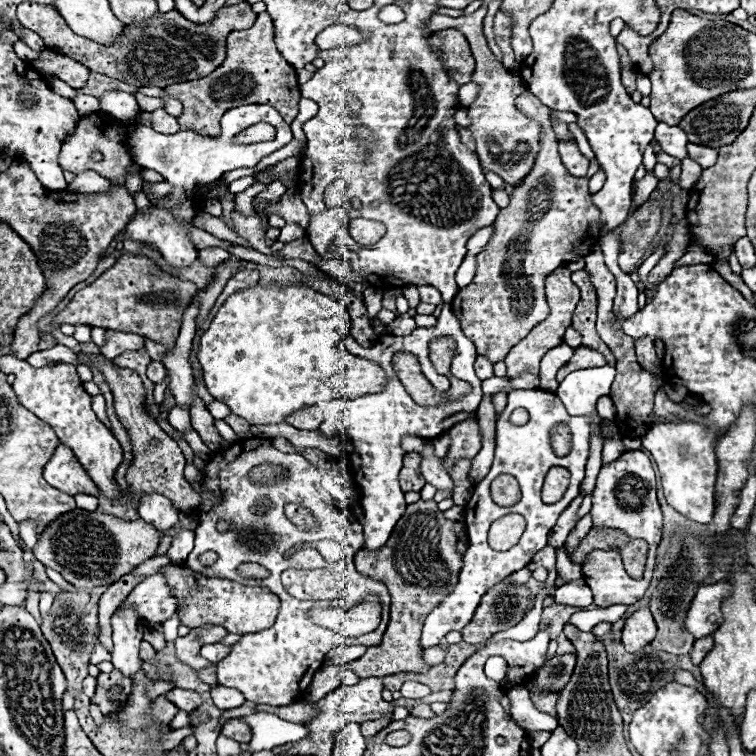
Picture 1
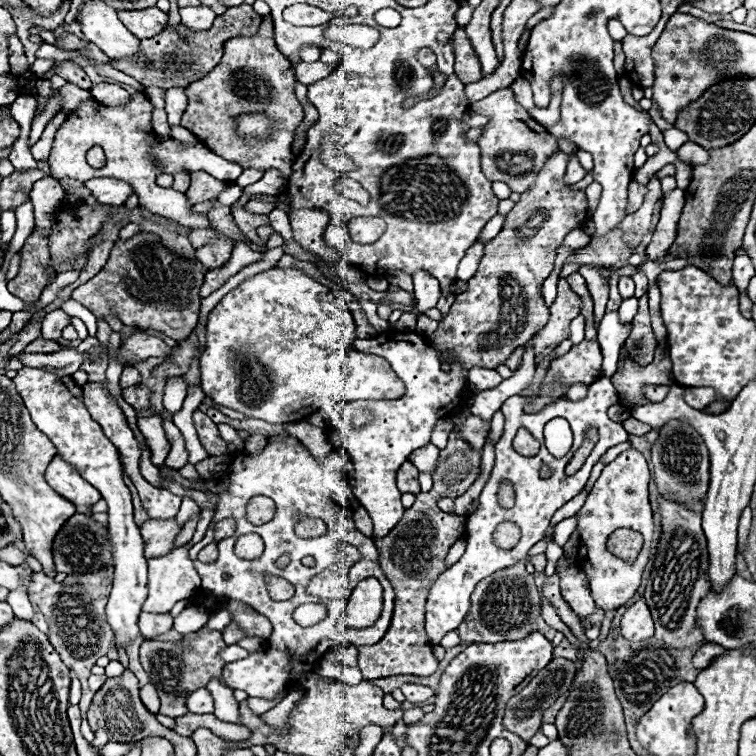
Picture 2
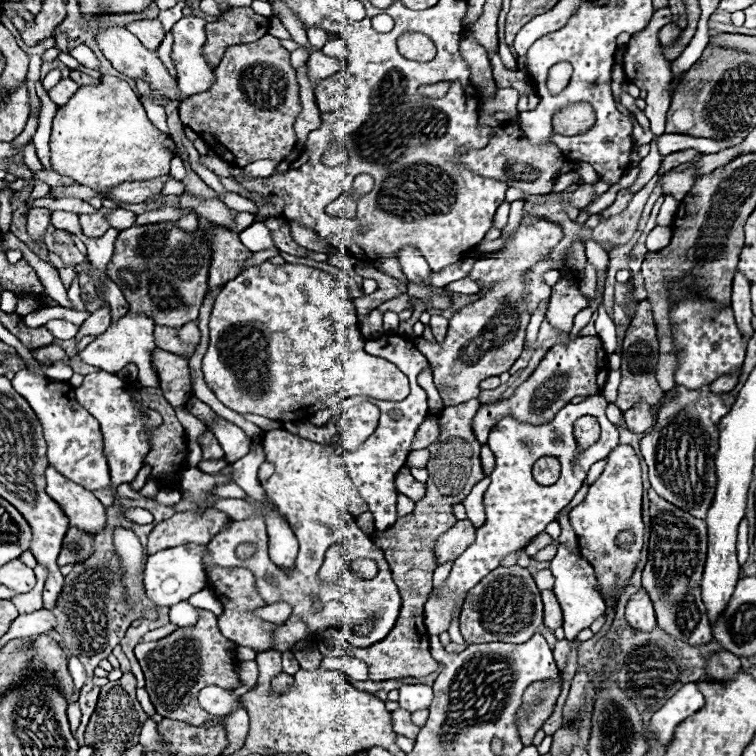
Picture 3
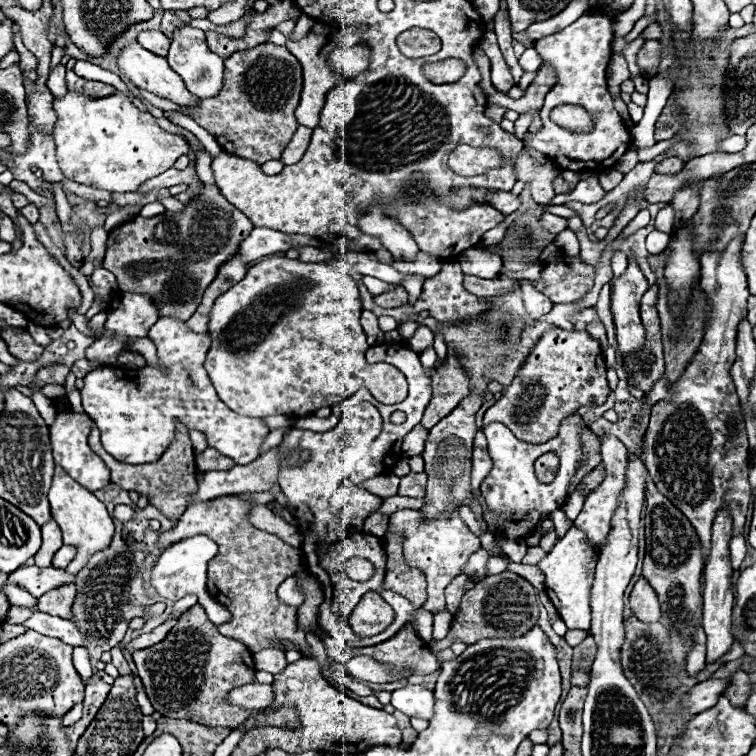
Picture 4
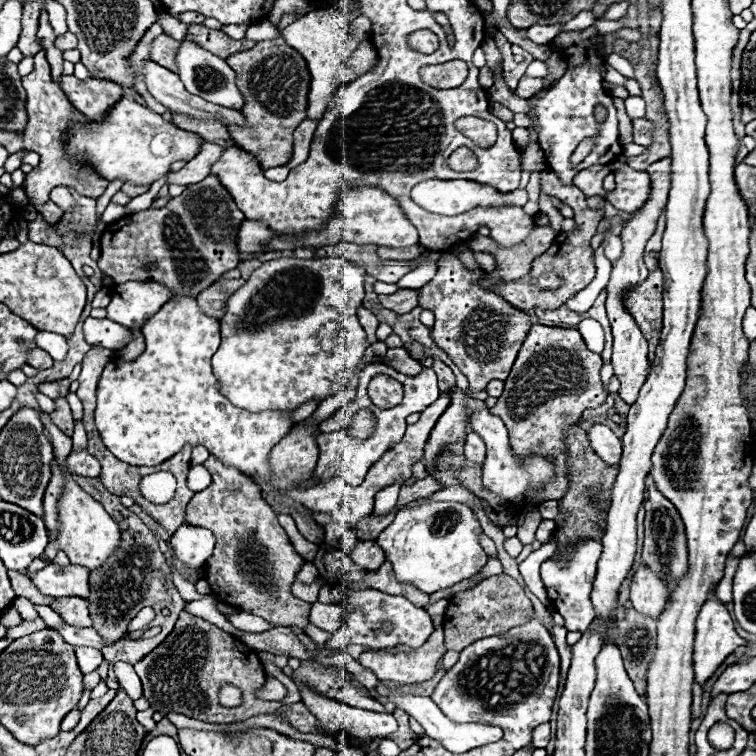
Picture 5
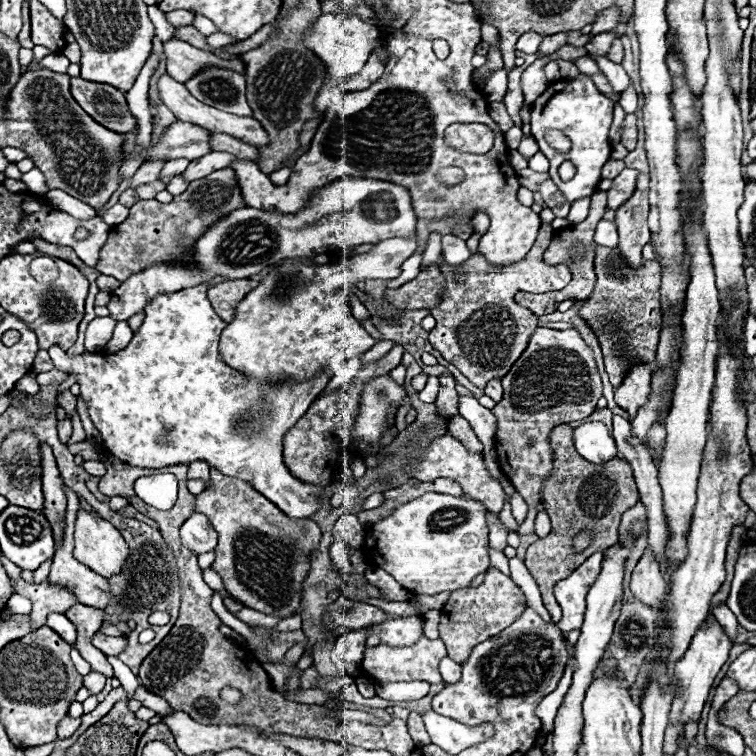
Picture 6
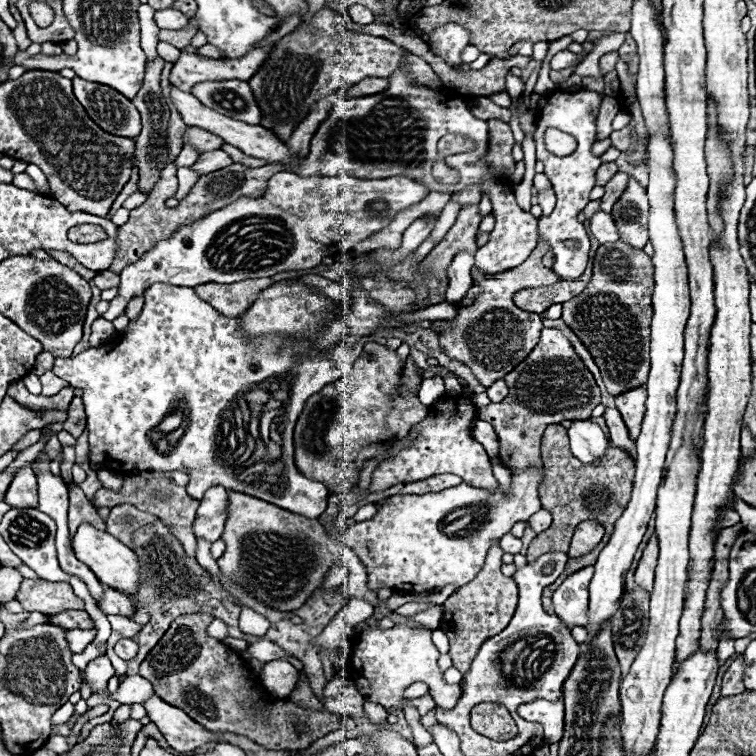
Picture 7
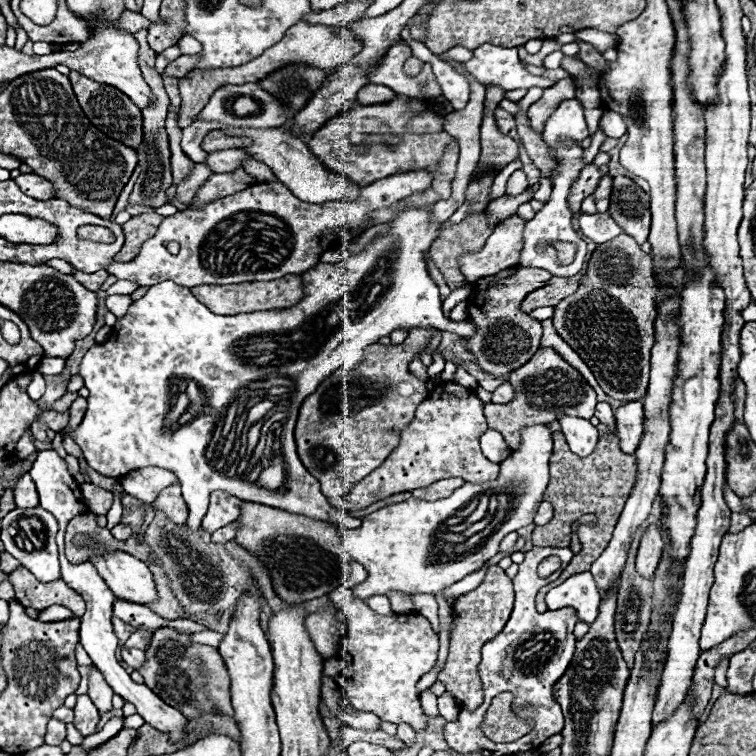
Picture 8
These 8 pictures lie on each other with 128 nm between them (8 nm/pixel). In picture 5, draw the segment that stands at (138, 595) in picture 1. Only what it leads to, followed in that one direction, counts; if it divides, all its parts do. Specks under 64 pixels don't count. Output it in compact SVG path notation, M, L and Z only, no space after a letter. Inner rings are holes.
M180 526L170 538L170 544L182 562L186 562L192 570L198 570L198 566L212 556L216 536L212 530L204 530L200 526ZM246 612L225 615L225 617L236 629L244 632L252 632L252 634L262 634L262 632L274 628L270 622L266 622L266 620L262 620L262 618L258 618L258 616Z

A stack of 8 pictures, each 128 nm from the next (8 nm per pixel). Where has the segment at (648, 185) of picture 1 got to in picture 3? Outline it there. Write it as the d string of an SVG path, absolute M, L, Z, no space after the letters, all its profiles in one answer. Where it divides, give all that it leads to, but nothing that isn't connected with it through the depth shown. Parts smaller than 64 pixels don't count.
M620 190L620 192L617 193L616 200L614 200L614 204L608 206L606 210L602 210L602 216L608 218L610 216L618 215L618 212L622 212L622 210L628 206L630 198L632 198L632 194L630 194L628 190Z

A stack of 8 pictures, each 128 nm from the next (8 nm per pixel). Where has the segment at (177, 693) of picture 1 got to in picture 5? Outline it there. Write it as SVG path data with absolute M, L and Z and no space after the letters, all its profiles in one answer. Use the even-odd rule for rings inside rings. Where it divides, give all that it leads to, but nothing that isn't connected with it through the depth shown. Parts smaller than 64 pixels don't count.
M268 678L268 682L256 692L256 696L262 700L284 700L286 694L288 694L286 686L276 678ZM226 686L220 693L220 699L225 707L236 707L242 703L242 692L233 686Z

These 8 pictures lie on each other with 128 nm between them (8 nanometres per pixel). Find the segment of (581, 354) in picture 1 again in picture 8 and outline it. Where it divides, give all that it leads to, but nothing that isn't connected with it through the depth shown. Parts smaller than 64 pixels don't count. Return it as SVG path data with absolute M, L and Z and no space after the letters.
M552 348L538 350L534 354L534 358L530 358L530 362L526 362L526 366L520 366L510 376L512 376L510 384L516 390L516 400L510 404L486 404L484 414L486 414L488 426L492 430L498 430L512 450L518 448L520 428L524 428L524 426L548 424L566 414L574 414L574 416L586 418L586 420L590 420L594 416L596 392Z

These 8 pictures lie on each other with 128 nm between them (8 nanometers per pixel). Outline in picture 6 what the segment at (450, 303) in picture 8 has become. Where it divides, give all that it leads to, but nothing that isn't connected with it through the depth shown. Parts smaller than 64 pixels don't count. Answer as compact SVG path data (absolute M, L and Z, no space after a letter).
M446 234L442 238L442 250L444 250L444 262L454 268L460 268L472 256L466 242L454 234Z

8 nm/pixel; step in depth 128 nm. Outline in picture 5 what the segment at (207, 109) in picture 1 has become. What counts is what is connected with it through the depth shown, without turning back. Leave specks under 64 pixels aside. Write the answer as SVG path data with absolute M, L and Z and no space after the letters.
M282 34L274 40L256 42L254 48L246 52L232 54L228 64L234 64L238 76L238 88L246 100L242 114L248 120L246 128L228 126L234 144L258 158L264 170L274 166L286 166L292 158L294 130L306 118L308 92L310 92L310 72L304 58L292 48L286 48Z

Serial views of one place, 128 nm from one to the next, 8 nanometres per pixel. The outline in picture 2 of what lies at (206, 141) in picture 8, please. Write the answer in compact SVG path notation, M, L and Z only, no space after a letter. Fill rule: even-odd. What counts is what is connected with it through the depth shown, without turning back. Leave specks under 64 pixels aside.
M144 94L130 96L130 102L126 102L122 106L106 106L96 100L82 102L82 106L78 106L78 110L68 114L68 118L62 122L62 126L58 128L58 132L54 136L54 146L52 146L52 152L48 158L52 178L60 180L60 178L68 176L68 178L74 178L80 182L88 182L90 178L124 180L136 190L142 208L148 208L150 212L154 212L158 216L176 220L188 228L208 228L210 226L208 218L204 214L192 212L188 206L188 200L176 200L178 192L164 190L156 184L156 176L160 176L164 172L158 170L158 164L148 154L156 142L156 136L154 136L156 132L150 122L150 112L152 112L152 104L148 102L148 98ZM92 146L102 146L106 152L106 166L100 170L92 168L86 162L86 154Z

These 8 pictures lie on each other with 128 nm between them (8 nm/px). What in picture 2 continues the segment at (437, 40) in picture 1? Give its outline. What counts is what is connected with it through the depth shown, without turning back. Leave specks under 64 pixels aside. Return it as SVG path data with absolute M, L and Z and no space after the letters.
M453 34L451 39L456 54L456 76L470 84L482 79L482 71L479 59L466 34Z

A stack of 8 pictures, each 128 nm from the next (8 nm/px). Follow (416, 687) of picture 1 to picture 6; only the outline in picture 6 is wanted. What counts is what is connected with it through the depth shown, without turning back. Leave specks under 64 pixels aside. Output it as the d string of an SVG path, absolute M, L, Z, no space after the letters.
M434 710L424 712L422 718L432 738L432 744L442 748L446 754L459 754L494 735L494 726L490 722L481 724L480 728L468 728L452 718L436 714Z

